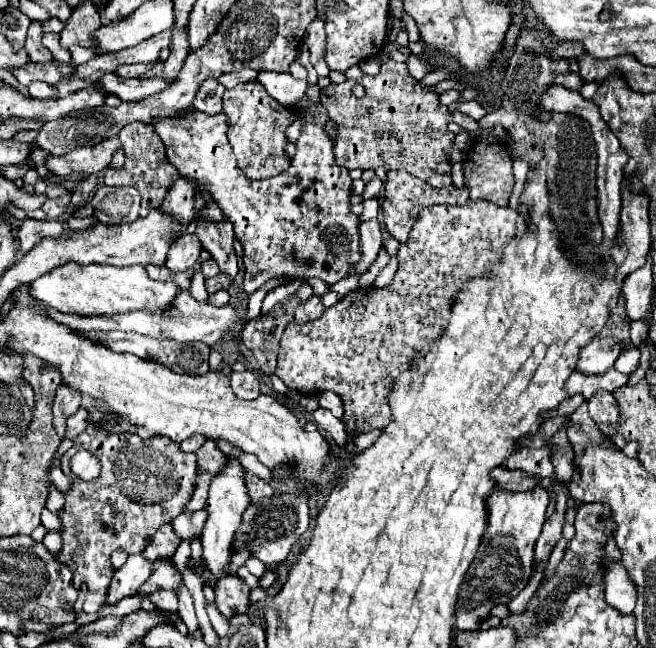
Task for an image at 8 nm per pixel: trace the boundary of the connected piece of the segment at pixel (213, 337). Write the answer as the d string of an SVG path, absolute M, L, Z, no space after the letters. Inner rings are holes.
M180 290L180 294L176 296L176 304L172 304L170 312L162 312L162 314L128 312L128 314L118 314L118 316L80 316L80 314L62 314L62 312L56 312L54 308L48 308L48 314L56 322L66 324L74 330L96 330L96 332L124 330L124 332L140 332L140 334L146 334L146 336L152 336L158 340L164 340L164 338L172 338L178 342L200 340L210 346L216 344L226 332L234 332L234 336L240 336L240 332L248 324L246 316L240 316L238 310L232 308L232 304L226 304L222 308L216 308L212 304L202 304L192 298L190 290Z

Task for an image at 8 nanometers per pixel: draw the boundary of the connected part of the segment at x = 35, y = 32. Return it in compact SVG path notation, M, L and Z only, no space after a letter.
M32 20L26 36L26 52L34 62L48 62L52 60L52 54L42 46L42 22Z

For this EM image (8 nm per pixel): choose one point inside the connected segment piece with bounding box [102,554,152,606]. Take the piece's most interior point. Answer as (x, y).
(127, 580)

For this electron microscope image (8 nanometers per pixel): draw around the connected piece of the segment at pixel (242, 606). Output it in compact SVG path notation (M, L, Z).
M226 576L224 580L220 580L220 584L214 586L214 590L216 590L216 606L226 618L248 614L250 588L244 580L240 580L238 576Z

